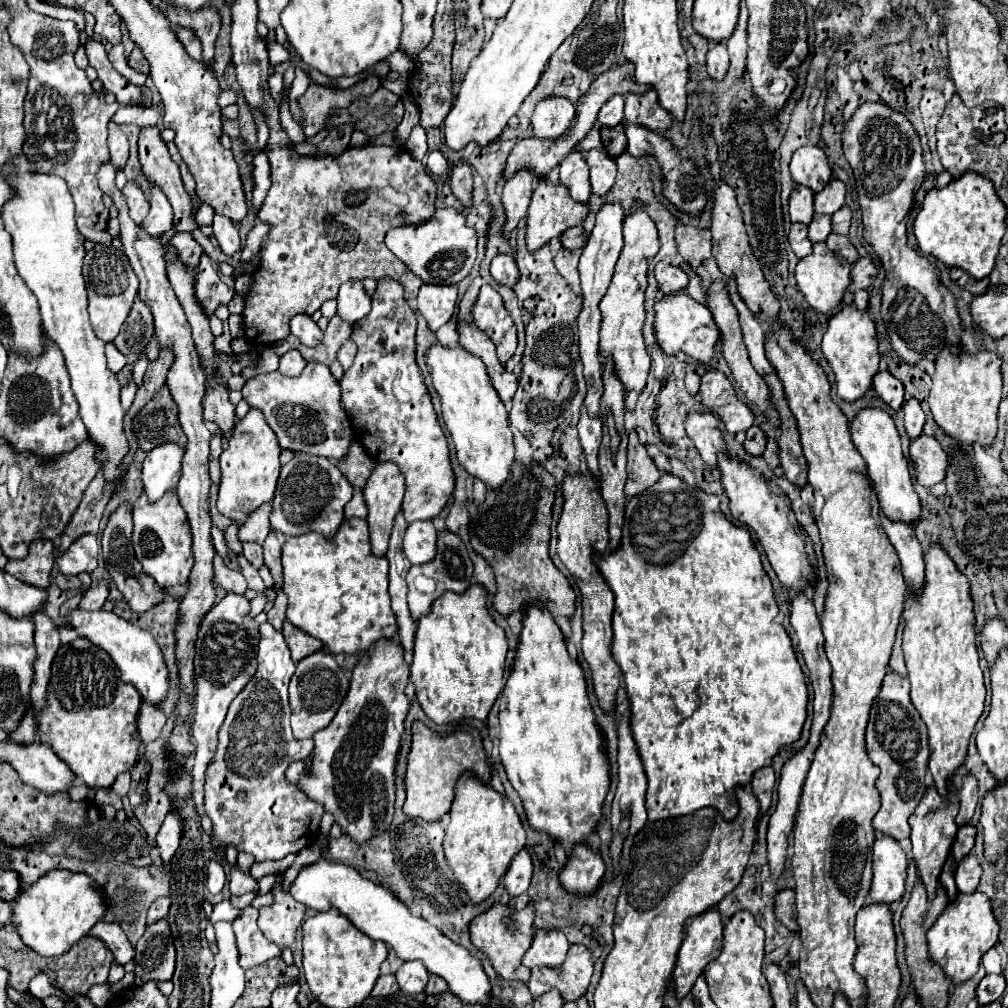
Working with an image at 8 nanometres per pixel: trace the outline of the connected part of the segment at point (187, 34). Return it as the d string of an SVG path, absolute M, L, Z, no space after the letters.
M176 28L176 36L184 44L186 52L190 54L190 58L194 58L194 60L202 58L202 46L200 46L200 40L198 40L194 30L190 30L190 28Z

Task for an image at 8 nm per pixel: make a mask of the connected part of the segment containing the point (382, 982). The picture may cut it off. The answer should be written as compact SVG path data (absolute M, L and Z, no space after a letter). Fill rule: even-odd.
M388 974L388 976L380 976L380 978L376 980L370 996L382 998L382 996L390 996L390 994L394 994L394 992L398 992L398 984L396 984L396 980L394 980L394 974Z

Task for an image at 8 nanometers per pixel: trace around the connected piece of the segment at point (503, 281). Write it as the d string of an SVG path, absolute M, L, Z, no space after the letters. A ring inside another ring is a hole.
M498 254L490 264L490 274L500 286L514 288L520 280L520 270L516 260L510 254Z

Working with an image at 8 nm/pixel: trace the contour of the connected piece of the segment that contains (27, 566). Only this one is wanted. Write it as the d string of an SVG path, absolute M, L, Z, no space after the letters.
M38 540L30 544L30 552L24 560L12 560L6 564L8 574L36 588L48 588L52 584L52 568L54 546L48 540Z

